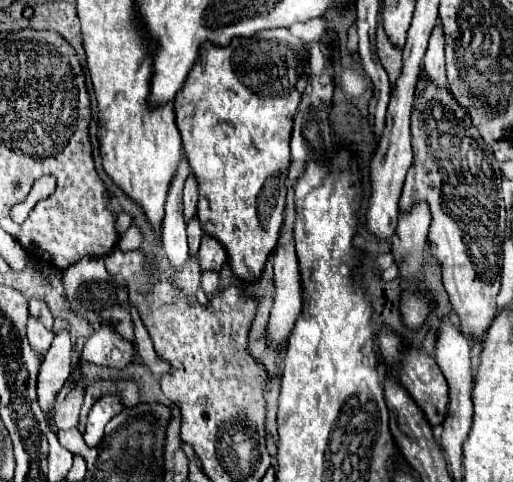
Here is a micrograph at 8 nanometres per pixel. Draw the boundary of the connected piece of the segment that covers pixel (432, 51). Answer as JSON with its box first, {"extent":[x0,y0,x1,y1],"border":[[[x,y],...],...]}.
{"extent":[424,21,448,87],"border":[[[436,21],[434,33],[430,33],[428,49],[424,55],[424,71],[426,77],[434,81],[438,87],[448,87],[446,69],[444,69],[444,29],[440,21]]]}

